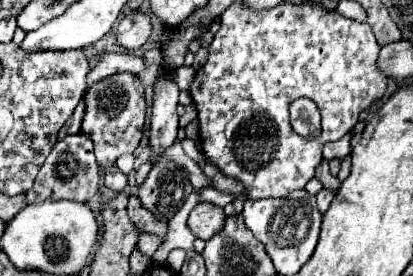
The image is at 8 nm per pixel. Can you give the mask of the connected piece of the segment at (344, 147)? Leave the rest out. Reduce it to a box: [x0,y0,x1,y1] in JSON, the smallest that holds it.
[322,132,354,160]

